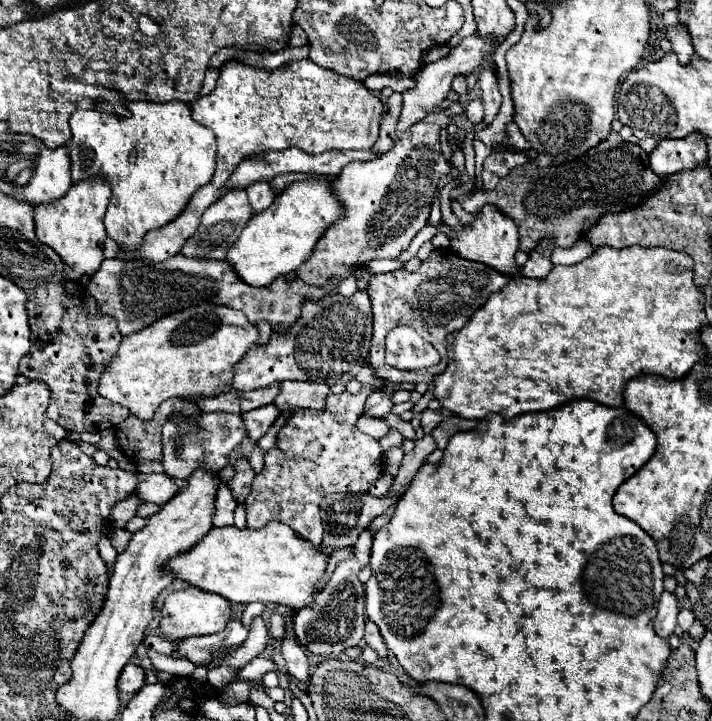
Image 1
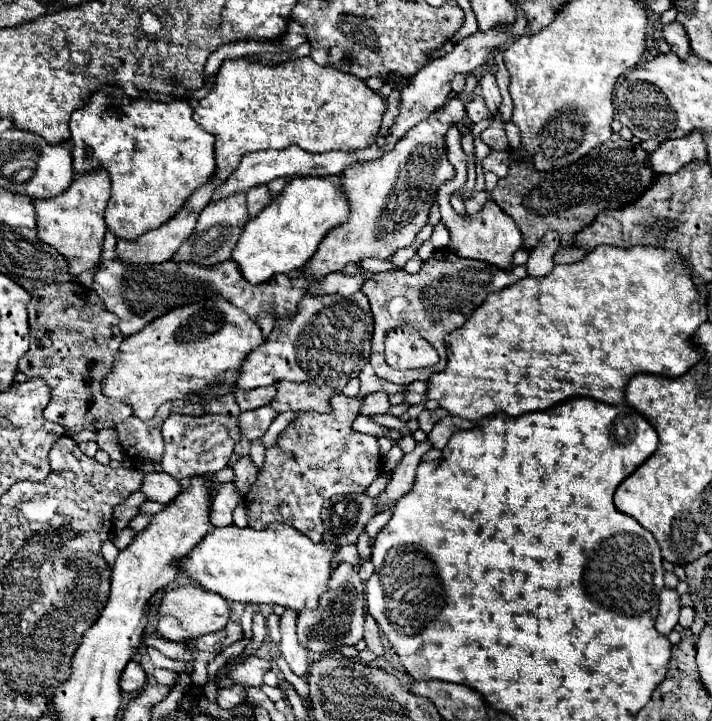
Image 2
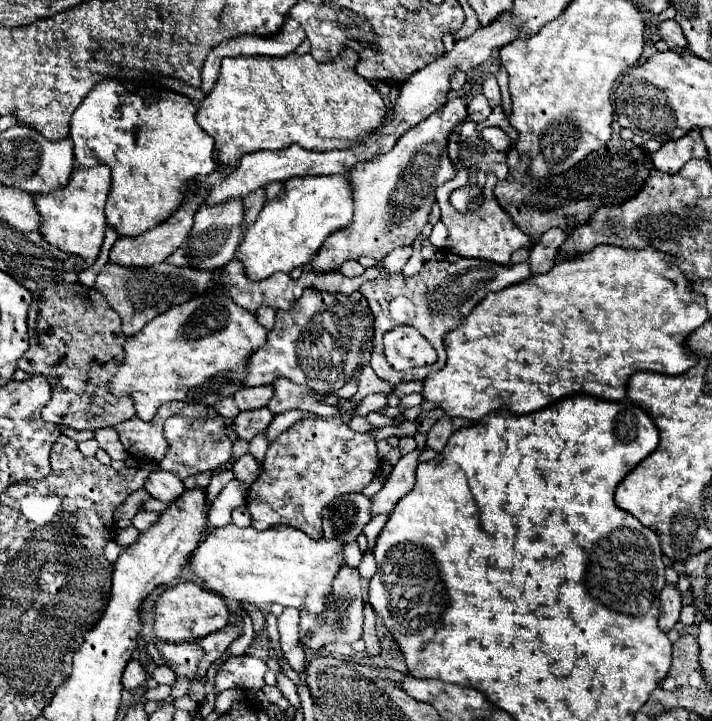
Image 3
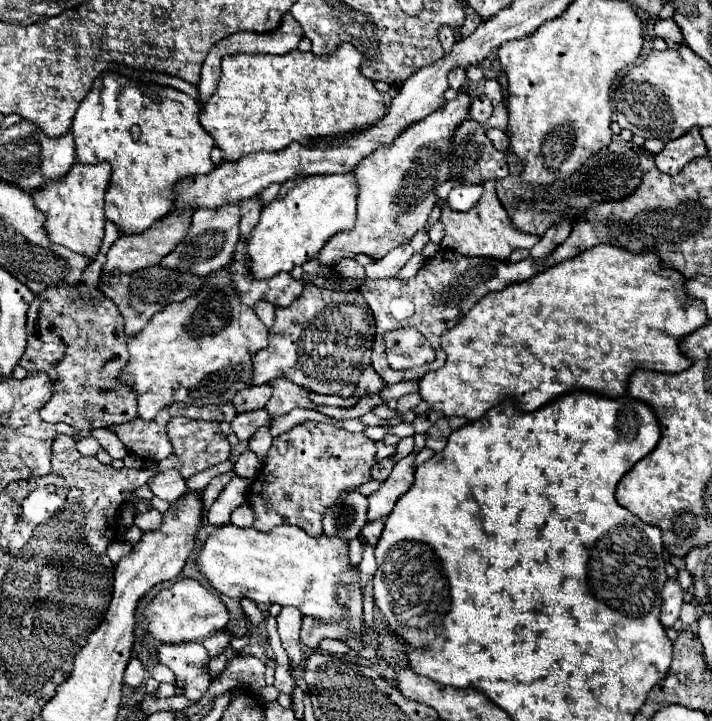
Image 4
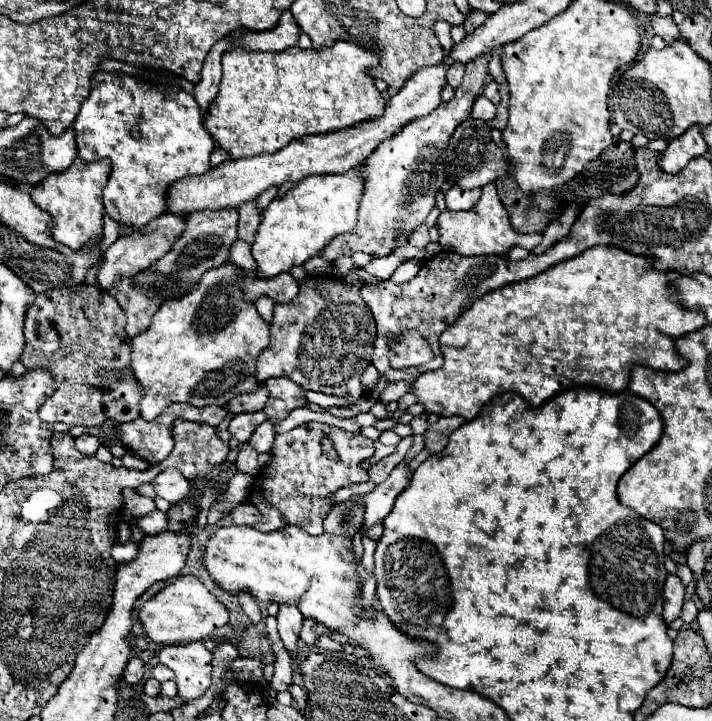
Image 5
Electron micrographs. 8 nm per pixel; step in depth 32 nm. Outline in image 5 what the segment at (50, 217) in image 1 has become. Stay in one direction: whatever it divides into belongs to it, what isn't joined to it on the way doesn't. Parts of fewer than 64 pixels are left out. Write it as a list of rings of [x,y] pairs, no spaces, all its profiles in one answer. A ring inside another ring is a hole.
[[[76,158],[74,164],[70,164],[64,172],[58,172],[58,176],[48,176],[44,184],[36,184],[30,188],[32,200],[46,212],[52,214],[52,236],[56,242],[66,244],[70,248],[84,248],[92,238],[98,238],[102,234],[102,188],[110,174],[110,162],[98,160],[98,162],[86,162]]]

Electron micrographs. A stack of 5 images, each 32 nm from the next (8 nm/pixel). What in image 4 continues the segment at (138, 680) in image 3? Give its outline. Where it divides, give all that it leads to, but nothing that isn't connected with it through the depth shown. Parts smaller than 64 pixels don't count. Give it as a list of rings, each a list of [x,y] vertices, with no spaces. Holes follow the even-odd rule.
[[[132,658],[128,662],[128,666],[126,666],[126,672],[124,672],[124,684],[136,688],[136,686],[140,686],[144,682],[144,676],[146,676],[146,672],[144,672],[142,662],[138,658]]]

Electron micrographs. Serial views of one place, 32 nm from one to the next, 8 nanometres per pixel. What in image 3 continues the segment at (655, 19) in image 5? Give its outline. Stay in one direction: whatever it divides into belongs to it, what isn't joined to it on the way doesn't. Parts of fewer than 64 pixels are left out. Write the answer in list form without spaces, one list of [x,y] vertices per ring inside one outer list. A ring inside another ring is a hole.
[[[664,20],[658,24],[658,34],[660,38],[676,52],[682,52],[688,44],[686,44],[686,38],[682,34],[682,28],[674,22],[674,20]]]

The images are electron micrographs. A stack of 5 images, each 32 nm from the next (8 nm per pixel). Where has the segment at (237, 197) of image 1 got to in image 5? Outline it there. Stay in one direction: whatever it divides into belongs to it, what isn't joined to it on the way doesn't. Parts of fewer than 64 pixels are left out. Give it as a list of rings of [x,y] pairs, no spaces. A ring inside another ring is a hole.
[[[234,208],[224,212],[192,212],[184,218],[184,232],[176,238],[172,248],[152,264],[152,270],[164,276],[176,276],[178,284],[196,284],[206,270],[228,262],[228,250],[236,240],[236,224],[238,210]]]

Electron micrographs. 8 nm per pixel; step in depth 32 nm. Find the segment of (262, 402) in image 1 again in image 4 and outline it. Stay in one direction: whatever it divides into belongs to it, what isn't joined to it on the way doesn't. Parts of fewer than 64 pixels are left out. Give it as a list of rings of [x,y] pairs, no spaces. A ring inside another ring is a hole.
[[[264,384],[264,386],[252,386],[244,392],[238,392],[234,398],[232,398],[232,406],[236,408],[236,412],[252,412],[252,410],[260,410],[264,408],[264,404],[268,402],[268,398],[272,396],[270,388]]]

